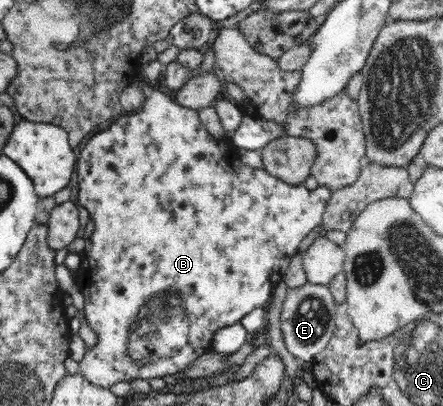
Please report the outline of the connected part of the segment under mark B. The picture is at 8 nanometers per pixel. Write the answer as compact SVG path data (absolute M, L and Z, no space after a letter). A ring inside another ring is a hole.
M140 81L141 86L143 87L144 95L146 96L146 101L143 104L142 111L140 113L128 114L125 117L120 117L114 125L108 127L106 131L98 133L98 135L92 136L92 139L86 143L86 147L80 151L80 157L77 159L76 173L78 174L79 180L79 191L78 191L78 205L85 207L88 211L89 219L94 222L94 230L90 239L86 242L86 247L84 251L80 254L81 264L77 270L77 287L79 291L84 295L84 311L85 318L88 322L88 325L95 329L95 332L98 334L98 343L93 348L87 348L87 353L79 363L79 372L84 375L86 380L90 381L93 385L103 388L109 388L117 382L131 382L134 379L148 380L149 378L156 378L164 375L174 376L178 371L186 369L192 365L192 361L198 359L200 355L210 352L212 349L212 335L216 329L222 329L222 327L228 327L228 325L234 325L242 319L243 315L250 313L256 307L263 307L266 304L266 301L270 298L272 290L283 281L283 276L287 273L289 269L289 263L291 262L292 257L297 253L299 246L303 239L316 227L320 225L323 220L323 213L325 212L326 206L330 201L331 195L334 193L327 185L319 185L314 190L308 190L304 188L299 188L297 186L290 185L269 175L263 169L253 169L248 165L244 165L240 161L238 149L234 149L234 146L225 139L214 138L204 127L202 121L200 120L199 114L196 111L187 109L186 107L181 107L180 104L175 103L171 95L161 93L158 90L154 90L152 86L148 86L148 82Z

